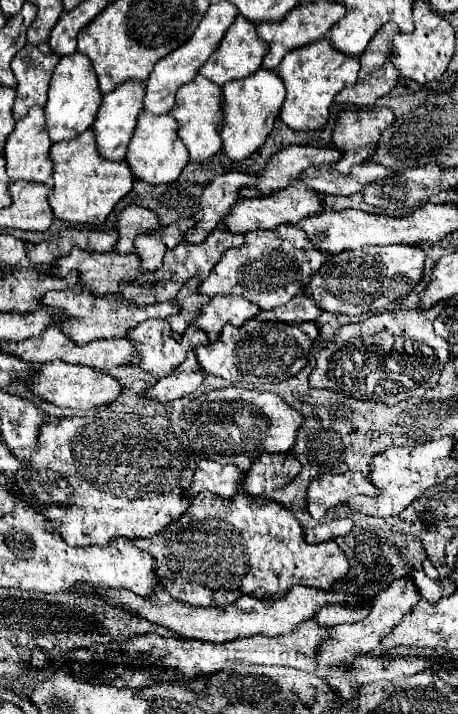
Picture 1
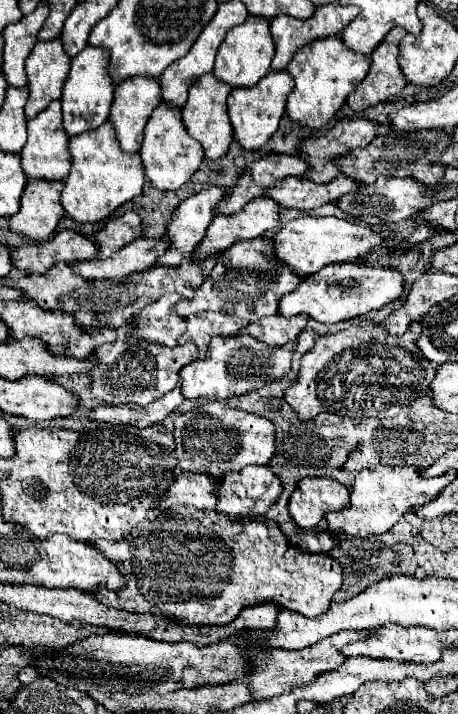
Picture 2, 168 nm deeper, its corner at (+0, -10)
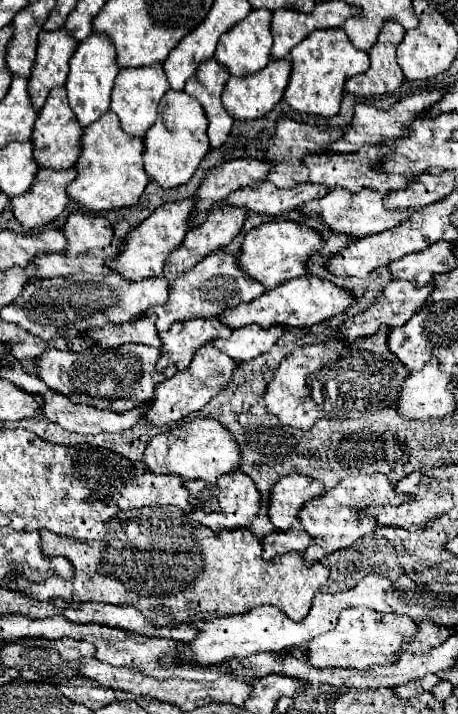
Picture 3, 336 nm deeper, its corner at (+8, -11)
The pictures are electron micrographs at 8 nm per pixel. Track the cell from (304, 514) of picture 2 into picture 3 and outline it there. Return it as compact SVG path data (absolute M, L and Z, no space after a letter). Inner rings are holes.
M286 475L272 487L270 503L268 503L268 519L270 523L280 529L288 531L298 527L298 509L324 493L324 485L312 477L304 475Z

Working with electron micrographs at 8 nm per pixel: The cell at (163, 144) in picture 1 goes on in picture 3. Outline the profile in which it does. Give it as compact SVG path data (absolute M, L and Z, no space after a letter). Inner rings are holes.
M172 89L160 99L158 113L160 113L158 121L148 129L144 137L144 145L146 145L144 167L150 179L154 179L160 187L172 189L172 187L188 183L192 173L196 171L204 155L208 153L210 149L208 135L206 135L208 119L200 103L196 103L184 91L172 91Z

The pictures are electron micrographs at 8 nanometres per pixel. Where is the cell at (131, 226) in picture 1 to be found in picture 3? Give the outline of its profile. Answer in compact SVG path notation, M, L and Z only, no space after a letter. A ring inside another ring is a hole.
M74 211L68 215L62 233L68 239L66 255L78 255L90 249L108 247L114 237L114 231L108 219L100 215L86 215L82 211Z

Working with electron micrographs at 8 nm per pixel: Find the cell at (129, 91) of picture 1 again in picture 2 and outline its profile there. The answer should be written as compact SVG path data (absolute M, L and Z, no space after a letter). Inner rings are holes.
M128 78L128 82L120 82L114 90L114 100L110 106L110 124L116 130L116 140L122 152L136 154L142 146L142 132L148 122L148 116L160 102L160 82L156 78Z

